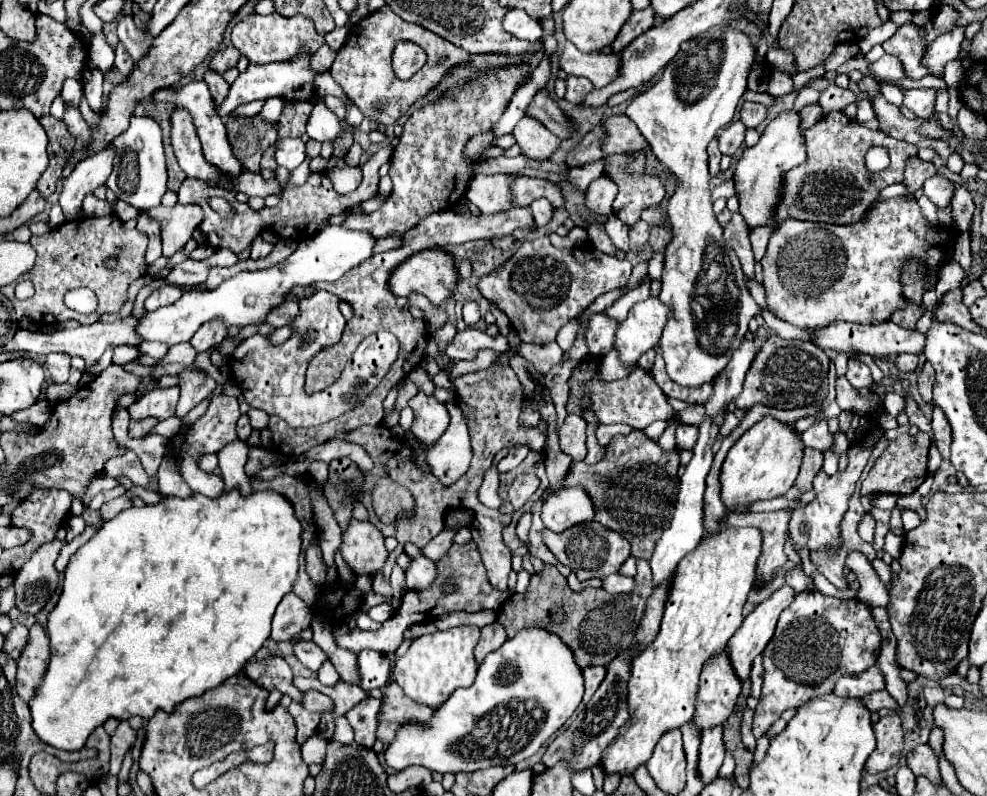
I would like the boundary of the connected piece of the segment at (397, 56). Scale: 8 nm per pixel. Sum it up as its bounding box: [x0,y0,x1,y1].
[392,41,426,79]

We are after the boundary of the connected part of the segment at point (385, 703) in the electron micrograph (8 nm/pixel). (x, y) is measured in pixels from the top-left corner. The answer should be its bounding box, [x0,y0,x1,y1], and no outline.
[376,683,432,745]

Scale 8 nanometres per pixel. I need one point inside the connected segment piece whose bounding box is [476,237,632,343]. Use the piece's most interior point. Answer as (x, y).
(545, 287)

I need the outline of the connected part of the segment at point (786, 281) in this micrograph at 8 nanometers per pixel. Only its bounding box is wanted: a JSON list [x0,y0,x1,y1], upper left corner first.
[762,197,956,329]

